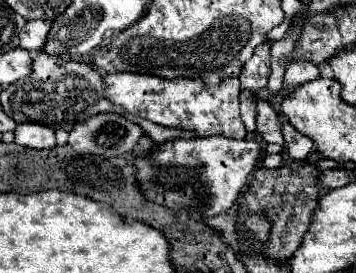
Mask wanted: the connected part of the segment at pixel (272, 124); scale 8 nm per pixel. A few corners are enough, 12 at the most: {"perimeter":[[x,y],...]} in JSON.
{"perimeter":[[256,101],[256,133],[266,143],[284,145],[278,113]]}

